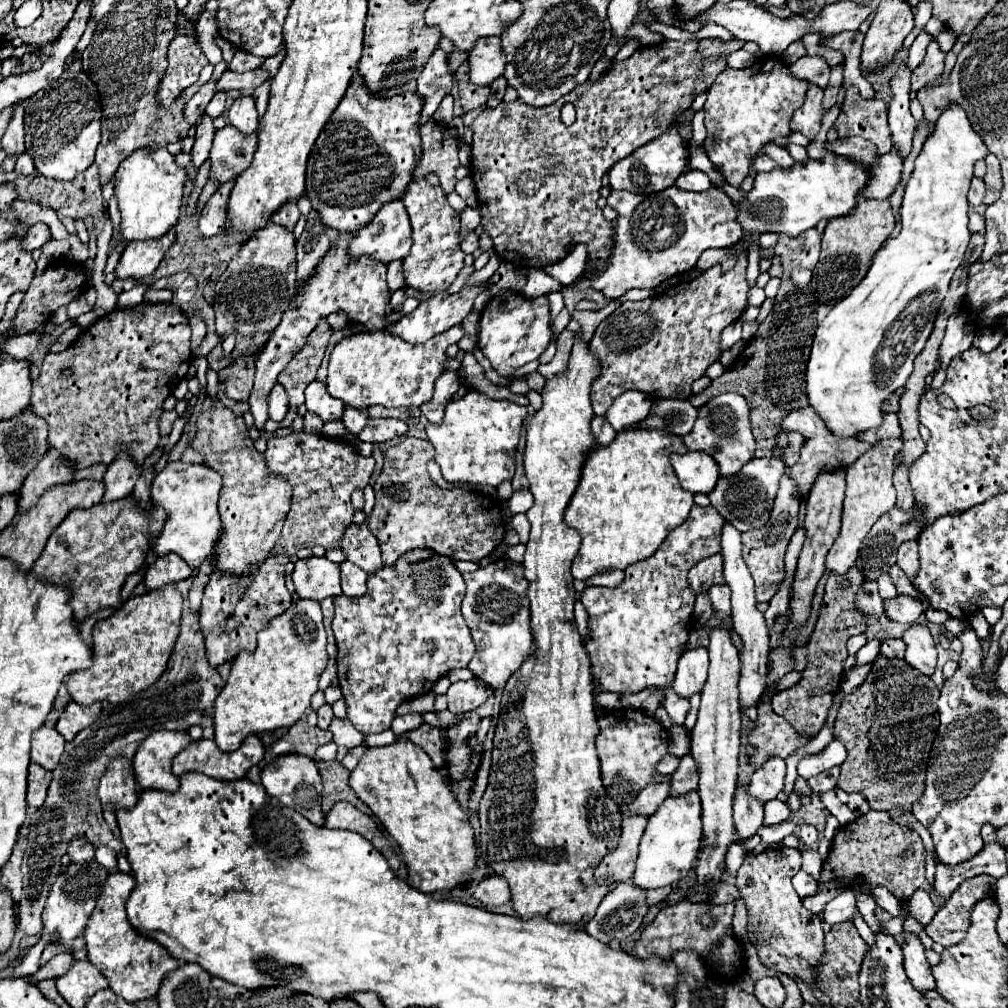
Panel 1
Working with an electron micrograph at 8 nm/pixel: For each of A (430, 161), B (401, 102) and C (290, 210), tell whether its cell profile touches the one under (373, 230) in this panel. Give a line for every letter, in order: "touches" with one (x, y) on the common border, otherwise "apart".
A: apart
B: touches (377, 211)
C: apart

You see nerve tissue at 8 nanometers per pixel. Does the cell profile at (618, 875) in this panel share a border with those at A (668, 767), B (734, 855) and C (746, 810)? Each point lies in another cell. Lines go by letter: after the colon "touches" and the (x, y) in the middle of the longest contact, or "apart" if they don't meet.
A: apart
B: apart
C: apart

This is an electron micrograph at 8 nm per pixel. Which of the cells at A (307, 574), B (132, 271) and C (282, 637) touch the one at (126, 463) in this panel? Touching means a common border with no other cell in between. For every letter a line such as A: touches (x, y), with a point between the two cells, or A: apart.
A: apart
B: apart
C: apart

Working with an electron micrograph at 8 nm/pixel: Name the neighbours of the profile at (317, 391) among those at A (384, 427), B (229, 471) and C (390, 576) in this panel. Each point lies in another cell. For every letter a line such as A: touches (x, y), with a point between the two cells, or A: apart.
A: apart
B: apart
C: apart

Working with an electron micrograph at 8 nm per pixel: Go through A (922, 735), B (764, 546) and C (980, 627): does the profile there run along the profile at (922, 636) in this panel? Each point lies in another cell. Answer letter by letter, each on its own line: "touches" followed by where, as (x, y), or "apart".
A: touches (916, 668)
B: apart
C: apart

